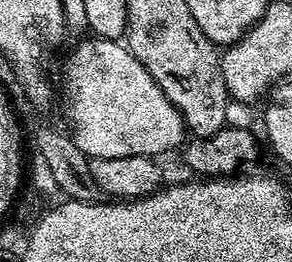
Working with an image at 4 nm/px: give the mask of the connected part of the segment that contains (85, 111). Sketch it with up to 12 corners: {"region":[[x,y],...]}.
{"region":[[90,37],[63,74],[89,159],[176,150],[186,125],[120,41]]}

